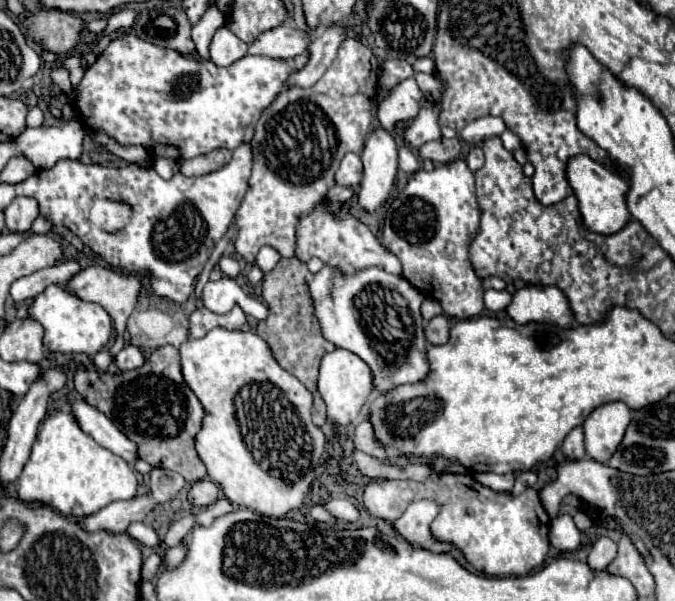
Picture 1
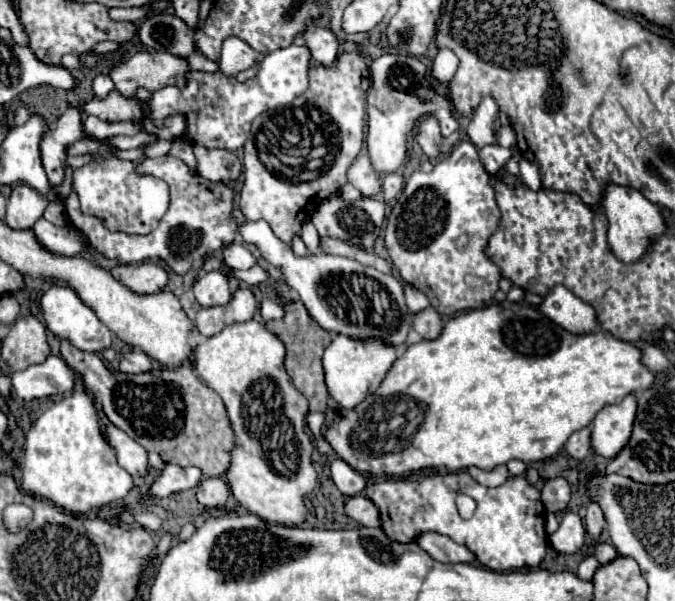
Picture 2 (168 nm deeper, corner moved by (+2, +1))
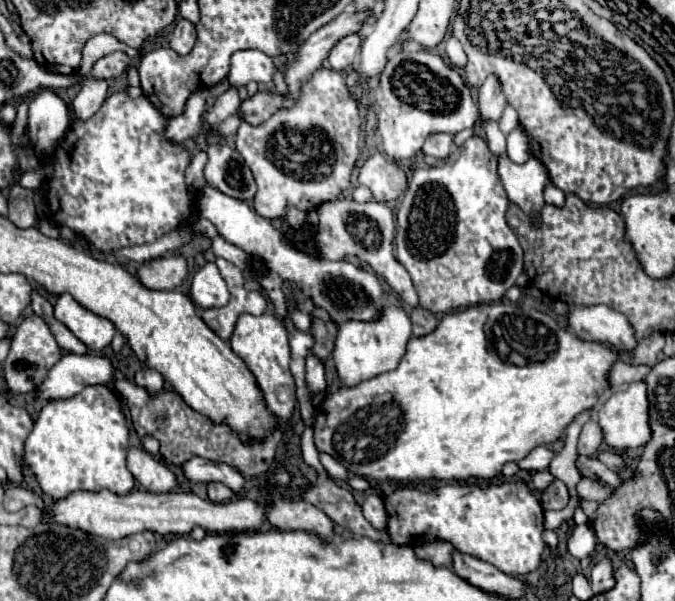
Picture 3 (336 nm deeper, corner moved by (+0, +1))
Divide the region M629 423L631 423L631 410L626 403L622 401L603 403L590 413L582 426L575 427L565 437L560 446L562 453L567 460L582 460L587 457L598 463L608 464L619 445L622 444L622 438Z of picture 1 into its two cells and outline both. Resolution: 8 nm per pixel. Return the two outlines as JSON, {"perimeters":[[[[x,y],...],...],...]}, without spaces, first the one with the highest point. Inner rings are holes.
{"perimeters":[[[[622,401],[603,403],[584,420],[584,443],[587,458],[608,464],[622,444],[629,423],[631,410]]],[[[581,426],[575,427],[570,431],[569,435],[565,437],[560,448],[567,460],[582,460],[586,458],[586,450],[584,443],[584,428]]]]}

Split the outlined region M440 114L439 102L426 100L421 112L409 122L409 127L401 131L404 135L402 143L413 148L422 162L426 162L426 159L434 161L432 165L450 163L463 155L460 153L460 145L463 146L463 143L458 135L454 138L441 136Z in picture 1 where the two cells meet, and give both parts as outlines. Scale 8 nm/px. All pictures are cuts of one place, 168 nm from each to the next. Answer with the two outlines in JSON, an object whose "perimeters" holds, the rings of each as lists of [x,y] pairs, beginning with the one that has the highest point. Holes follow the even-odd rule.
{"perimeters":[[[[426,100],[422,104],[421,112],[418,112],[417,117],[409,122],[409,127],[401,131],[401,134],[404,135],[402,143],[408,144],[416,151],[421,145],[425,145],[429,141],[441,139],[440,114],[439,102]]],[[[458,135],[454,138],[442,137],[421,145],[416,152],[422,162],[430,159],[430,161],[434,161],[432,165],[446,164],[462,157],[463,153],[460,153],[460,145],[463,146],[463,143]]]]}

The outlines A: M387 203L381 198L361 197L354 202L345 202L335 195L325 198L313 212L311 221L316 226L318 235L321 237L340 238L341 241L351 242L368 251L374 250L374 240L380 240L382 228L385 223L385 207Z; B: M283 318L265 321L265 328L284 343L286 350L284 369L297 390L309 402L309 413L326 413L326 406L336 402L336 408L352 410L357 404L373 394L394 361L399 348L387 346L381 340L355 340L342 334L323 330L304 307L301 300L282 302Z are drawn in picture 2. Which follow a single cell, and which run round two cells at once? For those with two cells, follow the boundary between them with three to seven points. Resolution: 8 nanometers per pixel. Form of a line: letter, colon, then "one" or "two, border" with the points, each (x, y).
A: one
B: two, border (333, 334), (321, 357), (323, 380), (330, 402)

